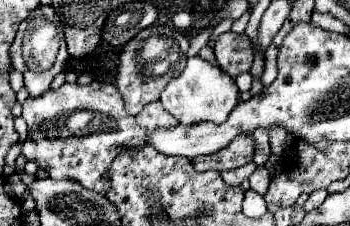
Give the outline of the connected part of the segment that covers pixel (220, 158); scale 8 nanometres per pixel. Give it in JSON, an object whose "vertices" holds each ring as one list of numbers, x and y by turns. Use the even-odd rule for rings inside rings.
{"vertices":[[251,134,247,136,237,136,237,140,233,140,233,144,229,144,227,148,223,148,221,152,215,152,211,156,199,156,193,160,193,166,197,170,235,170,245,166,247,162,253,160,253,152,255,152,255,140]]}

